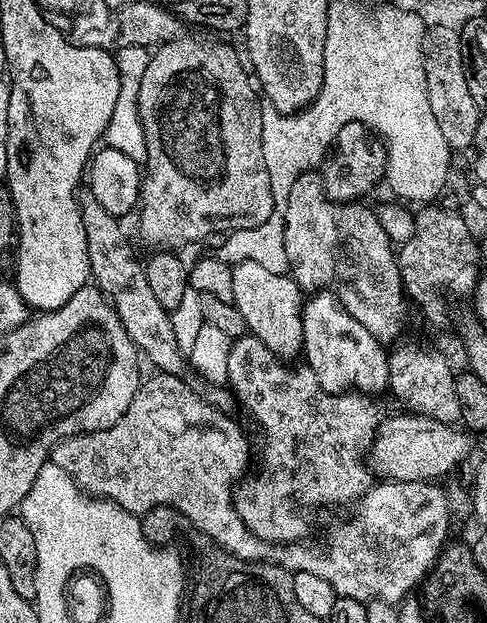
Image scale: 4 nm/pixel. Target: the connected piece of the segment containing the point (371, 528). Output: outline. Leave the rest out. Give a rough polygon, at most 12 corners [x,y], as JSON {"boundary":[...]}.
{"boundary":[[160,371],[51,462],[134,514],[179,510],[217,547],[397,606],[449,532],[440,483],[386,480],[325,556],[233,505],[249,442]]}

